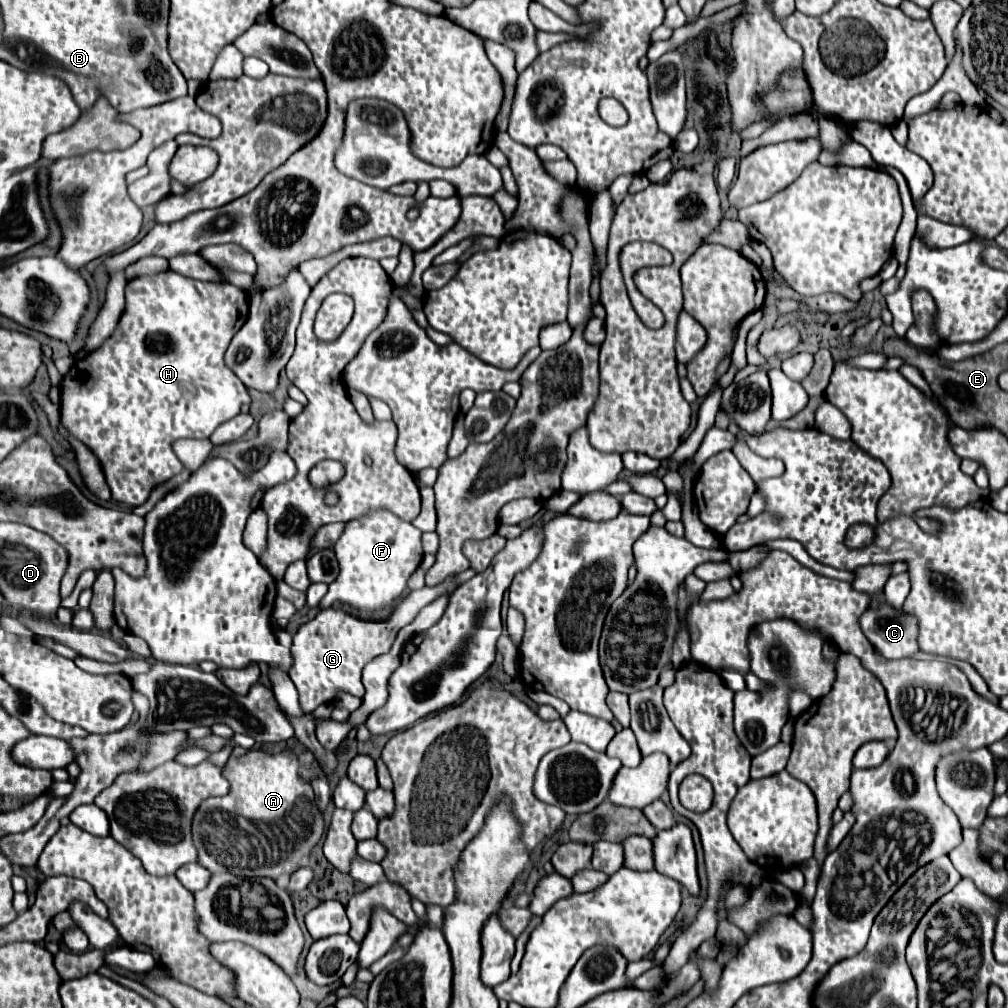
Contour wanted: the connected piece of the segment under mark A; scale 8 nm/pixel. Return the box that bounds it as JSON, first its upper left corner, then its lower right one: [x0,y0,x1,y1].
[192,749,326,877]

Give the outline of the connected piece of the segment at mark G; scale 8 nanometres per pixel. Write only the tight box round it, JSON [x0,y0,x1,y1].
[292,575,456,713]

